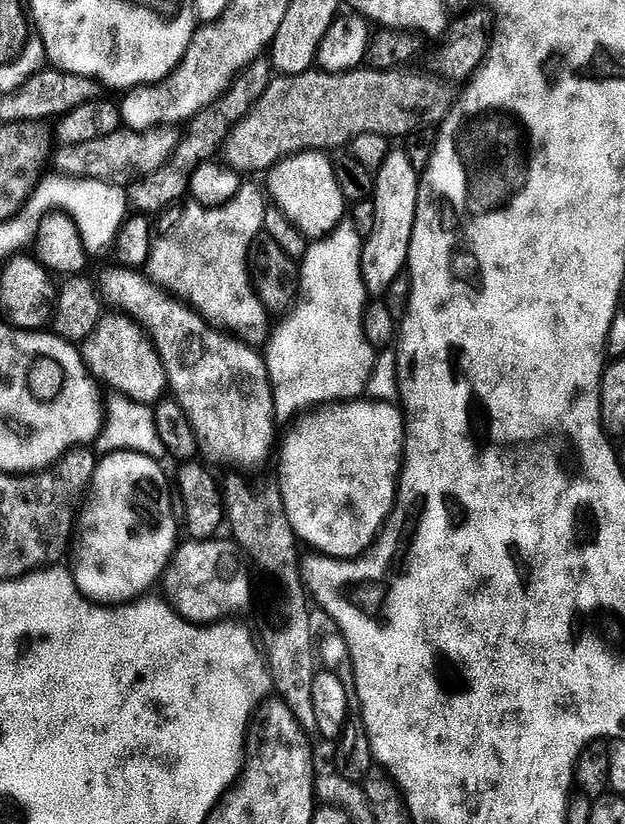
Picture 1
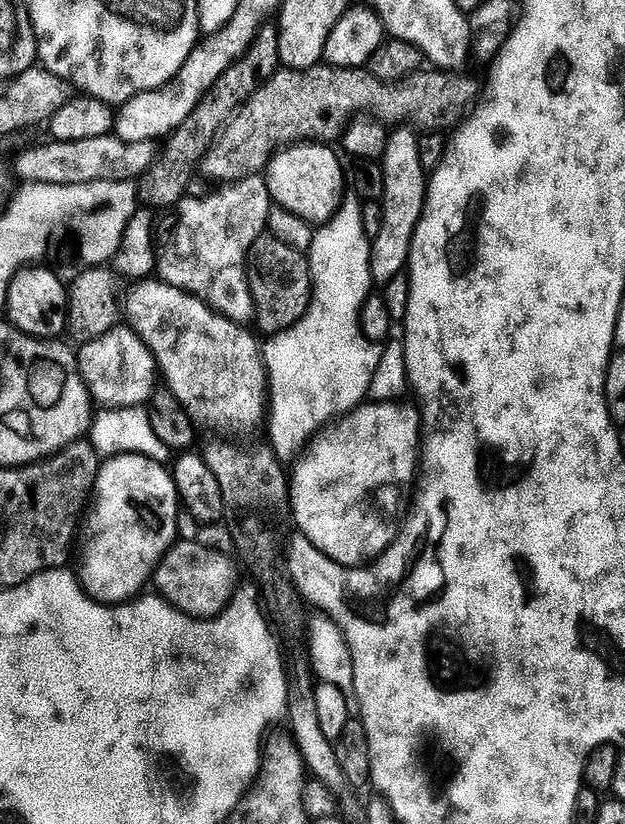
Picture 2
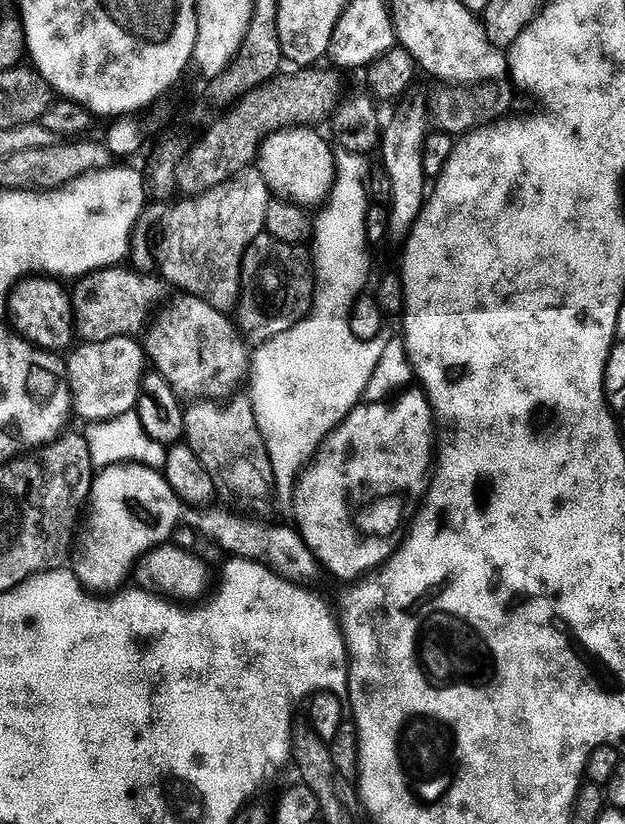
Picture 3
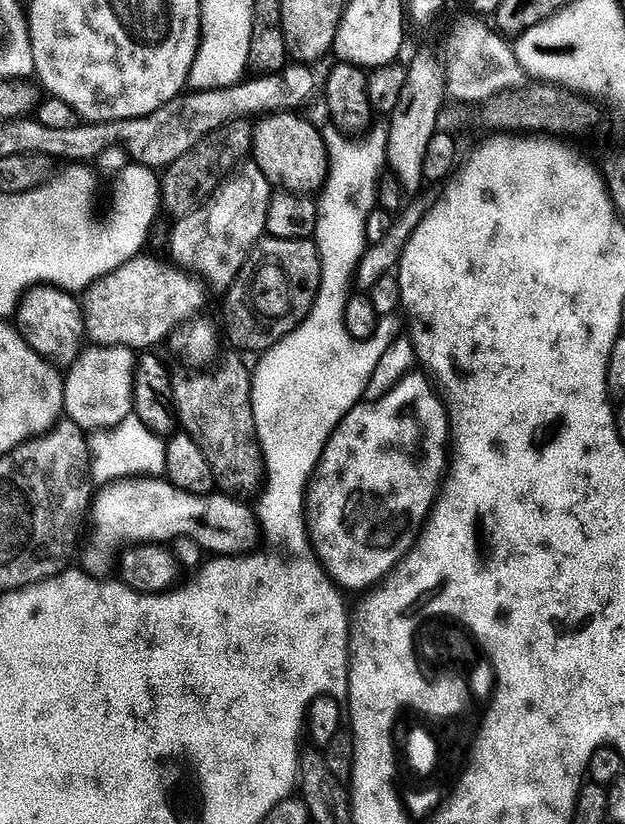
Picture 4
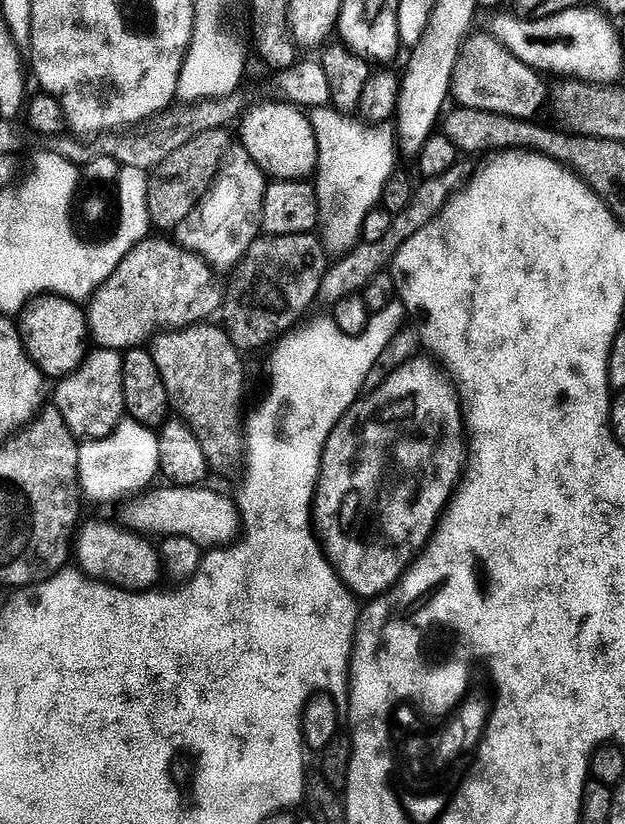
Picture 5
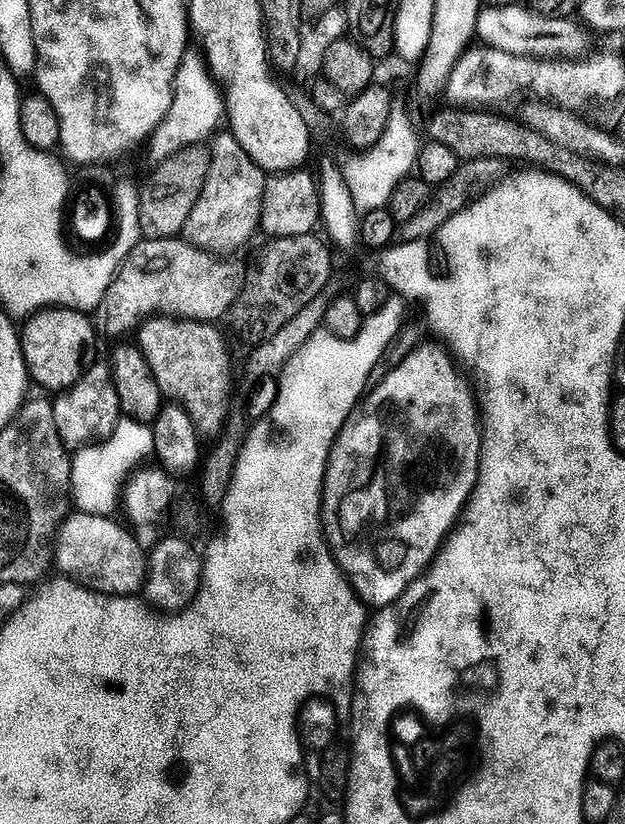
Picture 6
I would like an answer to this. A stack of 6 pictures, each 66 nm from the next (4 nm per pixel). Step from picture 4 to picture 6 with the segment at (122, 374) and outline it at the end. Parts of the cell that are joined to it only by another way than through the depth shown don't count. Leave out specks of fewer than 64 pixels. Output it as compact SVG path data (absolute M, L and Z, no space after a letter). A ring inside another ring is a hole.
M107 363L96 364L93 368L91 365L75 388L61 392L55 397L52 409L58 434L70 450L88 448L111 438L116 424L122 419L118 390L112 381L111 367Z

